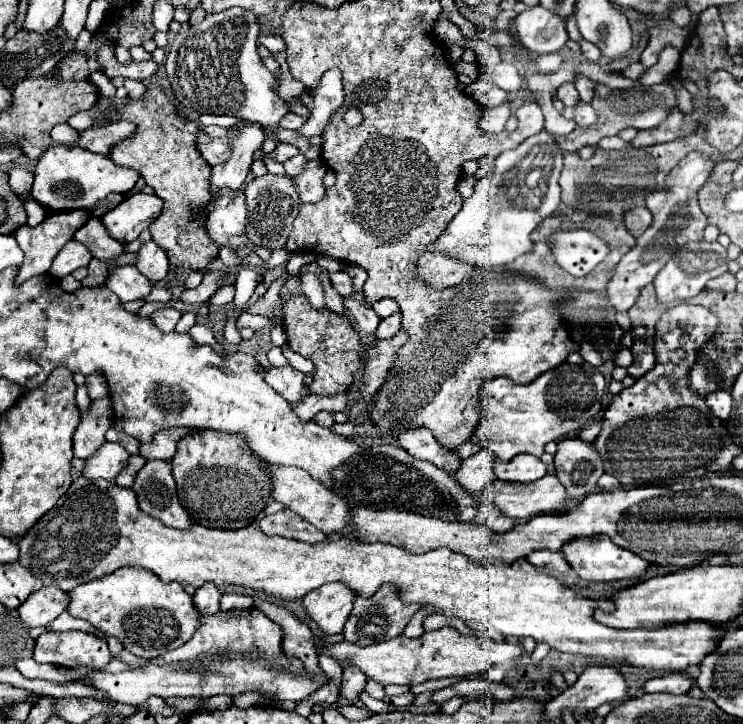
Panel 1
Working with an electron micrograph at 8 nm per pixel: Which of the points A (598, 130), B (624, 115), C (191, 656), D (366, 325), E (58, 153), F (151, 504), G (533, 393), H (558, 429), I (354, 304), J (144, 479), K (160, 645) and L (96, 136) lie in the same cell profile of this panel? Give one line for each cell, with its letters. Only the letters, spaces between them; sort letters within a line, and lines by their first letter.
A B
C
D I
E
F J
G H
K
L

